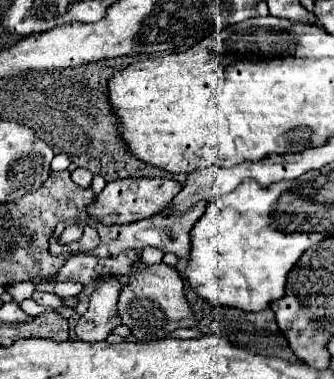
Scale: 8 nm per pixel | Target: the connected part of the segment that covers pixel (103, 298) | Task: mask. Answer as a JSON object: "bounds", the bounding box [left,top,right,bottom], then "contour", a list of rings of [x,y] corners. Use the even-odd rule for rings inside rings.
{"bounds":[75,275,121,341],"contour":[[[103,275],[99,285],[89,297],[89,307],[81,315],[75,327],[75,335],[79,341],[105,341],[109,333],[121,325],[121,317],[117,311],[117,297],[119,297],[121,283],[117,277]]]}

